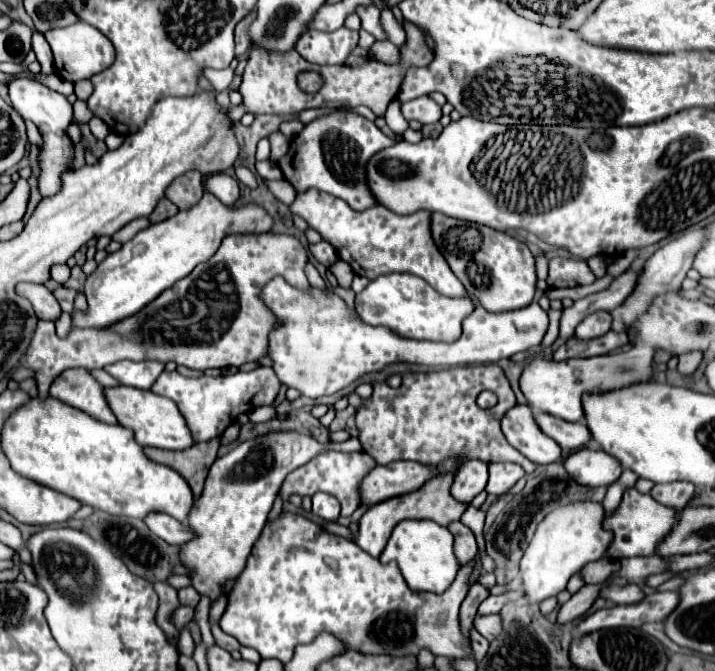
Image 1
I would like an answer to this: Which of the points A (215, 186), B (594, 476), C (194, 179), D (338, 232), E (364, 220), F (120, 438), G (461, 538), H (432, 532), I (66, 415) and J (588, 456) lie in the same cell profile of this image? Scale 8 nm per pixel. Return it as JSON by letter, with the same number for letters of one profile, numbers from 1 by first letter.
{"A":1,"B":2,"C":3,"D":4,"E":4,"F":5,"G":6,"H":7,"I":5,"J":2}

